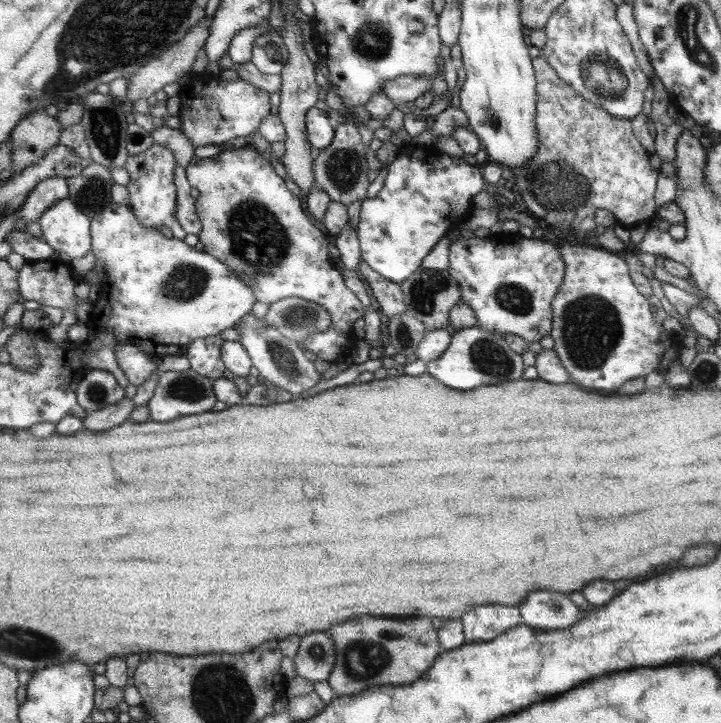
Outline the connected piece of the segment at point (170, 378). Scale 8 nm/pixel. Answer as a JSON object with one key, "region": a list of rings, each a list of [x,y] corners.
{"region":[[[188,368],[182,372],[165,371],[159,372],[159,381],[155,388],[155,393],[147,402],[150,418],[154,422],[168,422],[174,420],[176,414],[180,416],[190,416],[190,414],[202,414],[212,410],[216,404],[217,395],[213,389],[213,379],[206,375],[198,374],[197,371]]]}

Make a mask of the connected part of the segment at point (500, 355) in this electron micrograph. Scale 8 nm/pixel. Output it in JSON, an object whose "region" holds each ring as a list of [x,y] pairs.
{"region":[[[476,326],[452,332],[448,348],[435,361],[427,364],[426,372],[433,375],[444,386],[450,386],[454,390],[472,390],[472,388],[484,386],[484,384],[498,384],[498,382],[518,380],[524,372],[524,364],[522,364],[522,356],[518,356],[517,351],[514,351],[504,338]]]}

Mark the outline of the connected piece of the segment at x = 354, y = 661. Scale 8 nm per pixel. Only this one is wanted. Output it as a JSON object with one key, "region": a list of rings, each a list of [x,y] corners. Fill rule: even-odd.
{"region":[[[362,616],[326,632],[335,642],[336,664],[327,678],[335,696],[353,695],[382,685],[409,685],[433,668],[440,644],[430,617],[386,620]]]}

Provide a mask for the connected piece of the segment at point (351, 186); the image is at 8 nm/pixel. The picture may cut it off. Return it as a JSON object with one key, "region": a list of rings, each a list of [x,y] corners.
{"region":[[[345,122],[335,127],[335,133],[326,148],[322,148],[313,160],[313,175],[315,184],[320,190],[329,194],[331,202],[340,202],[346,206],[352,202],[363,201],[368,192],[368,169],[366,148],[362,143],[362,137],[358,128],[352,122]]]}

